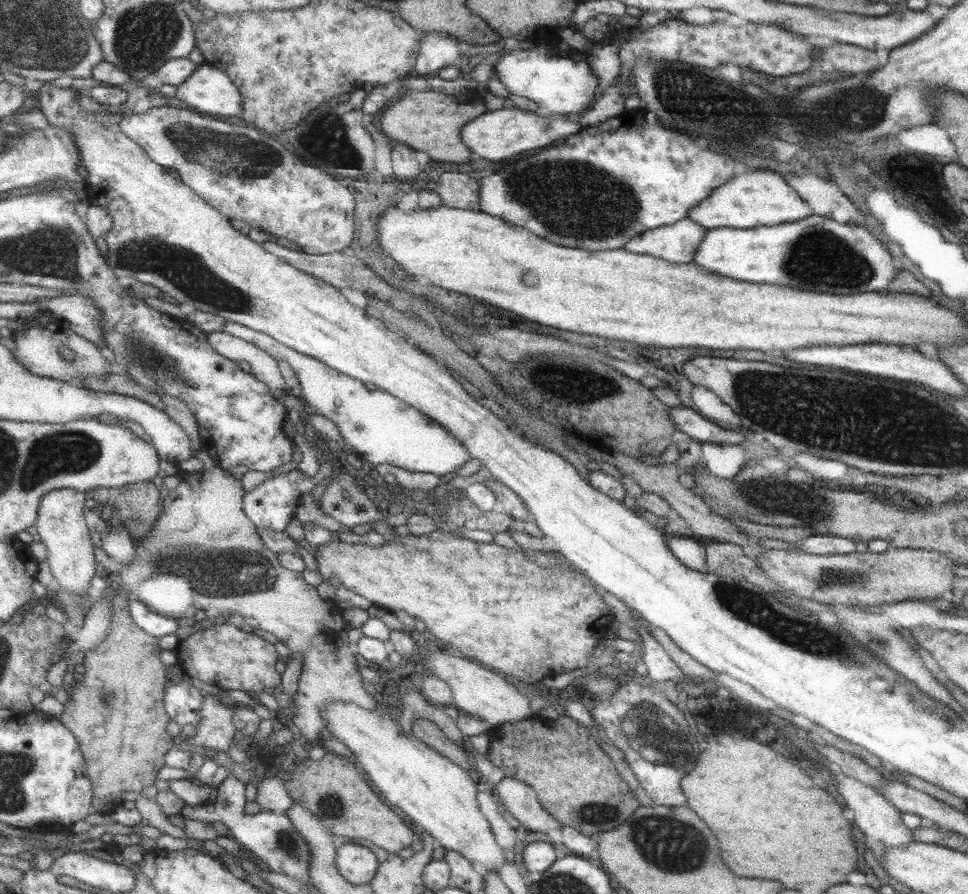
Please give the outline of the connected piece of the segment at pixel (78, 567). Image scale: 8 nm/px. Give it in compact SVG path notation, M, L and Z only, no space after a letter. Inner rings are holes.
M62 488L48 492L41 504L39 524L37 525L41 541L49 551L47 565L49 565L60 586L67 588L76 596L89 596L92 578L103 573L98 558L96 558L95 534L86 520L86 502L90 496L74 488Z

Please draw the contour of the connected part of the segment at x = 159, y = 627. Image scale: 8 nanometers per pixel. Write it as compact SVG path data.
M137 597L130 600L130 610L139 625L154 636L162 638L168 634L176 634L181 627L180 620L151 610L148 604Z

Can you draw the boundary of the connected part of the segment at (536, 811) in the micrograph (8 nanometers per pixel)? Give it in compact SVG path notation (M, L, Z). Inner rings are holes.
M506 776L496 785L495 791L503 799L508 815L516 823L523 824L529 830L544 833L564 828L564 824L546 810L539 792L527 781Z

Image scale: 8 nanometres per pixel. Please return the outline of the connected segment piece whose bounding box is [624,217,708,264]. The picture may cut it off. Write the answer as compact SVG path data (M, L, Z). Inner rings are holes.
M686 217L674 224L645 230L631 239L624 248L672 263L692 263L707 230Z

